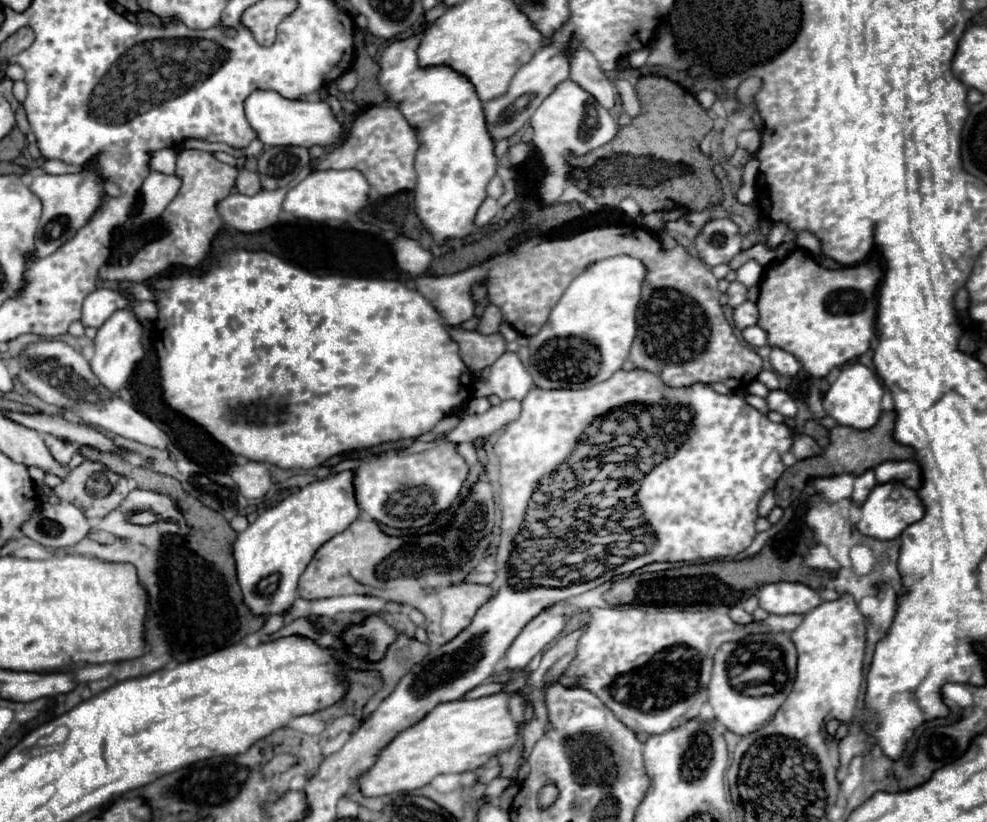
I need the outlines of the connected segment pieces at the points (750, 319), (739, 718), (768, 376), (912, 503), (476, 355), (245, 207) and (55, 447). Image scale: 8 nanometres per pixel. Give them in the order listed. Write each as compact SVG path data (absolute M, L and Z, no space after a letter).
M745 302L745 304L741 304L741 306L737 306L735 308L735 312L733 312L733 322L735 322L735 328L739 328L739 330L743 330L743 328L747 328L747 326L753 326L755 322L757 322L757 304L755 302Z
M717 656L715 666L713 666L713 676L711 676L711 682L709 682L709 704L713 706L715 720L721 722L727 730L743 736L743 734L755 732L757 728L763 728L773 718L775 710L785 702L785 698L787 698L785 694L787 694L787 688L781 690L781 692L777 692L777 694L773 694L773 696L747 696L747 694L741 694L737 690L733 690L731 684L729 684L725 660L721 660Z
M763 370L759 376L757 376L759 382L763 382L769 390L773 388L779 388L779 376L773 372L773 370Z
M891 480L891 482L885 482L885 484L877 484L871 490L871 494L867 496L867 500L861 506L861 512L863 512L863 516L861 516L859 524L857 524L857 530L861 534L873 536L877 540L893 540L893 538L899 538L901 532L909 524L913 524L913 522L923 518L925 504L921 502L917 490L907 488L905 484L899 484L899 482L893 484L893 480Z
M447 324L447 332L451 334L457 344L461 344L461 358L465 364L479 376L479 372L493 364L503 352L505 352L505 342L501 334L491 334L491 336L479 336L479 334L459 334L459 328Z
M279 188L277 192L261 190L257 196L231 194L219 202L219 214L227 226L239 232L261 232L279 222L285 192L287 188Z
M45 434L45 444L51 450L51 454L55 456L55 460L61 462L61 464L69 464L71 456L77 452L77 446L75 444L69 444L67 440L61 440L57 436Z

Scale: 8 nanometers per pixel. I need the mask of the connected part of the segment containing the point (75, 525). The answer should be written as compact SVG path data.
M61 502L55 506L43 504L31 516L29 524L21 528L23 536L49 548L75 546L89 534L89 530L89 520L79 508L69 502Z

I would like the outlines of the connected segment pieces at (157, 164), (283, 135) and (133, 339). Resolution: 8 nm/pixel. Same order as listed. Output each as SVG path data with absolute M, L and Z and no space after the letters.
M173 148L149 152L149 168L153 172L161 172L161 174L174 174L175 158L177 158L177 152Z
M257 90L245 100L245 114L249 124L257 132L259 140L267 146L301 146L301 148L323 146L325 148L341 142L345 136L345 126L331 112L327 100L317 100L317 102L287 100L277 92Z
M123 308L123 310L113 312L105 320L105 324L97 330L97 336L93 340L95 342L95 356L91 358L91 368L93 368L95 376L101 380L101 384L105 384L105 388L119 392L127 384L135 364L145 354L141 340L143 340L143 326L131 308Z

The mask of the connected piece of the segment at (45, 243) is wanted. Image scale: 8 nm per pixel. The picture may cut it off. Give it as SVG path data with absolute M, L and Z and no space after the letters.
M97 160L85 164L81 172L53 176L47 172L37 172L31 182L31 192L37 194L43 202L43 214L39 220L37 236L35 236L35 254L33 258L45 258L59 250L67 240L71 240L103 206L105 200L105 176L97 168Z

